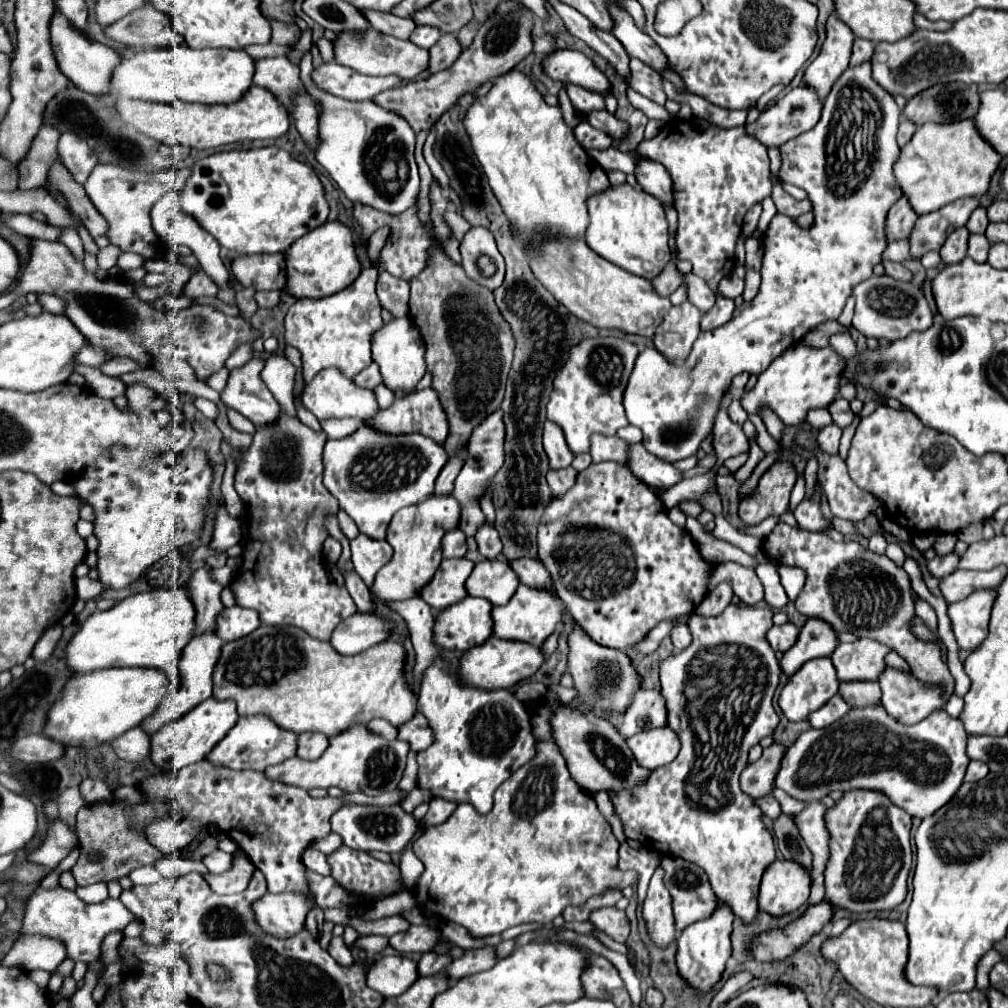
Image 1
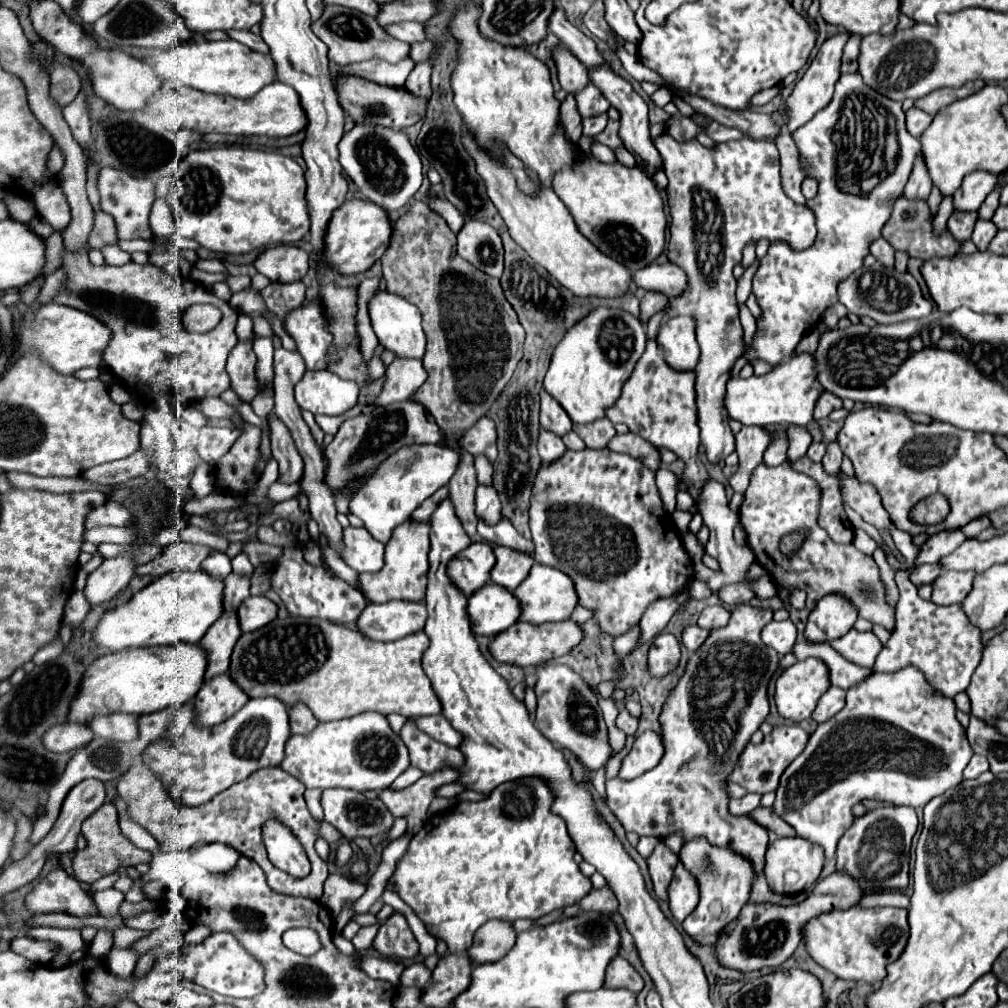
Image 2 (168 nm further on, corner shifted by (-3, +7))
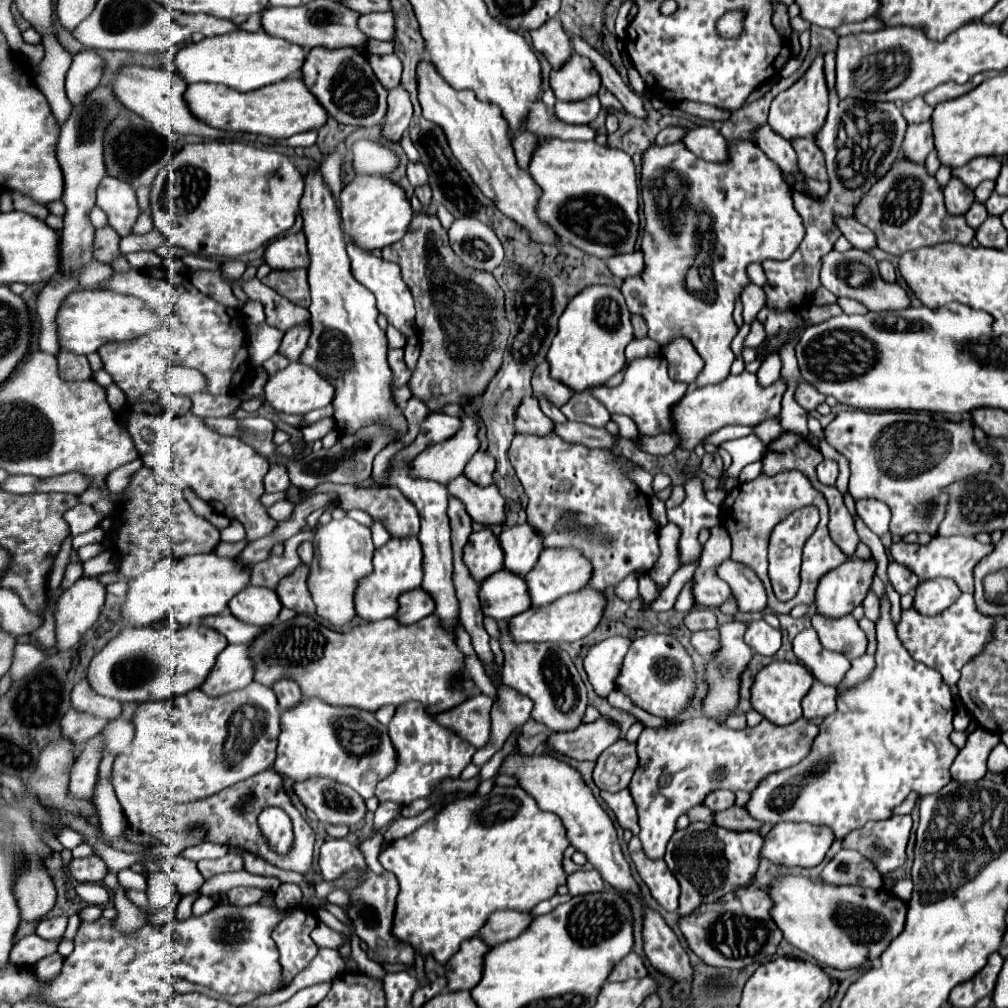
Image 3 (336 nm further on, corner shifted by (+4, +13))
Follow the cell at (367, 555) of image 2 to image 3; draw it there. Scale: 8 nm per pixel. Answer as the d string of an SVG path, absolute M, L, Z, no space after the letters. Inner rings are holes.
M352 518L342 520L330 520L328 524L320 526L314 536L314 560L310 564L308 572L308 590L316 604L316 614L330 622L334 628L346 626L354 616L354 592L358 588L358 582L372 574L372 556L374 556L374 544L370 528L358 524Z

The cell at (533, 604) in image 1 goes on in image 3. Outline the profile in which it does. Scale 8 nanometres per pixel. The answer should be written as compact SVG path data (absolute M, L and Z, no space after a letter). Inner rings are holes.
M572 546L544 548L544 552L540 554L538 564L526 574L526 582L528 582L530 594L532 594L532 606L552 604L560 596L580 590L582 586L586 586L590 582L592 574L594 574L594 568L592 568L590 560L580 550L576 550Z

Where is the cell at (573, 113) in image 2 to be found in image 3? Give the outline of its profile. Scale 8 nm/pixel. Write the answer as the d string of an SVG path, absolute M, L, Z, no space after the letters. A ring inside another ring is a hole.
M518 134L514 140L512 140L512 148L514 148L514 154L516 154L516 160L518 160L518 166L522 164L530 164L530 156L538 144L538 136L534 134Z

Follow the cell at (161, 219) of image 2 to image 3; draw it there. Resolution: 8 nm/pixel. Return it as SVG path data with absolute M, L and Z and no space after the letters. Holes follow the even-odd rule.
M148 210L146 212L142 212L140 216L138 216L138 220L136 220L136 224L134 224L134 228L132 228L132 234L148 234L148 232L152 232L154 230L154 226L152 226L152 216L148 214Z

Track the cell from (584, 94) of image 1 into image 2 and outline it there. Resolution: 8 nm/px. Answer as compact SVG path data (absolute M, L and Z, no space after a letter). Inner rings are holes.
M557 46L553 50L553 60L557 66L559 84L565 92L575 94L587 86L587 82L589 82L587 68L583 68L583 64L579 64L579 60L565 46Z

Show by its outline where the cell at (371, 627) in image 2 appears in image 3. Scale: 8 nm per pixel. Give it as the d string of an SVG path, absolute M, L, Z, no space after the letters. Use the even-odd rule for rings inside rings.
M422 588L404 592L398 598L398 602L400 602L400 608L396 612L396 618L402 624L414 624L414 622L430 616L434 612L434 606L436 606L432 596L426 590L422 590Z

